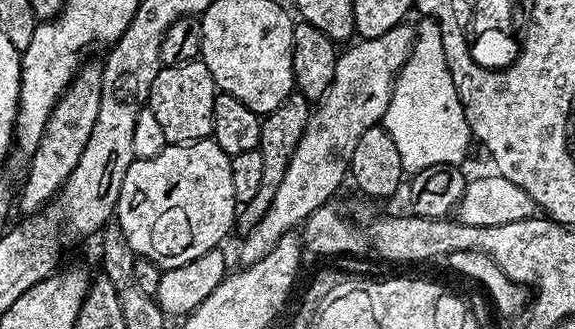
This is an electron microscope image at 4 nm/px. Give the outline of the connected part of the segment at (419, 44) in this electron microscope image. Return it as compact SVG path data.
M424 17L419 20L418 26L415 28L416 39L412 42L412 52L406 61L406 65L401 69L400 74L396 76L396 83L392 86L392 96L390 97L390 105L386 109L382 120L382 126L390 133L390 137L394 140L394 145L398 149L398 157L402 157L402 165L405 172L415 173L422 169L430 169L430 165L450 165L455 167L463 164L463 159L468 155L468 146L473 146L472 130L468 128L466 121L466 113L462 109L462 101L458 97L458 89L454 85L454 77L450 77L450 65L446 65L446 53L442 50L442 29L437 25L435 19Z

